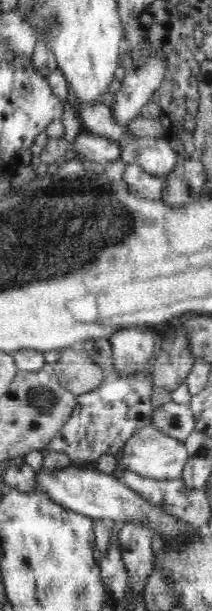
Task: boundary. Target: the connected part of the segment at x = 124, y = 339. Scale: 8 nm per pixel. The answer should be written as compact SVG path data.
M140 326L119 329L109 337L114 358L112 366L120 377L142 370L151 371L150 361L159 337L152 329Z

